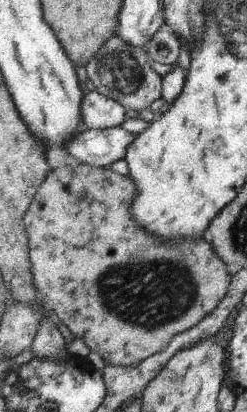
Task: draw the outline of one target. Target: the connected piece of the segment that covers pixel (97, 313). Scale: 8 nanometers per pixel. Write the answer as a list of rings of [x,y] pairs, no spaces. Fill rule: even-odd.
[[[76,159],[76,163],[56,169],[51,173],[48,179],[46,179],[46,184],[42,185],[42,188],[38,191],[30,211],[24,217],[28,239],[30,239],[30,261],[34,261],[34,285],[37,291],[37,298],[50,307],[56,320],[62,321],[75,336],[84,339],[86,347],[100,355],[106,366],[136,367],[136,365],[141,364],[148,357],[162,352],[169,346],[170,341],[175,336],[194,328],[194,325],[198,325],[204,317],[213,313],[214,309],[217,309],[218,305],[225,300],[226,293],[229,292],[230,275],[226,271],[224,261],[215,253],[208,238],[190,239],[190,237],[186,237],[186,241],[184,241],[181,237],[162,239],[162,237],[158,237],[154,233],[148,235],[134,219],[133,201],[136,196],[137,186],[129,175],[120,175],[120,173],[116,173],[111,168],[95,167]],[[120,237],[124,241],[128,241],[130,245],[134,245],[132,247],[132,259],[126,263],[124,269],[120,265]]]

